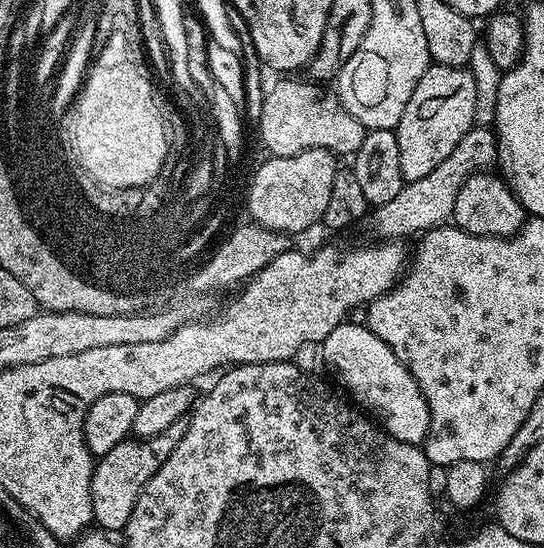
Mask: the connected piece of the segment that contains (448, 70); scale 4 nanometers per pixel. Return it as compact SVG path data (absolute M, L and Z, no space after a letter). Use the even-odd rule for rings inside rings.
M431 63L420 82L416 82L416 90L412 90L412 98L408 98L408 106L404 106L404 114L396 129L403 181L425 178L431 170L436 170L436 166L456 150L460 138L475 127L475 114L476 78L472 78L469 67Z

